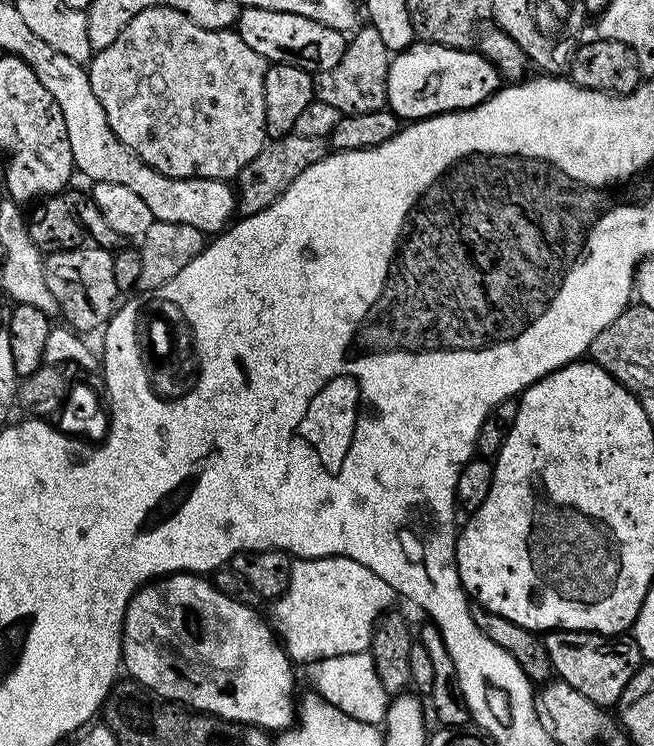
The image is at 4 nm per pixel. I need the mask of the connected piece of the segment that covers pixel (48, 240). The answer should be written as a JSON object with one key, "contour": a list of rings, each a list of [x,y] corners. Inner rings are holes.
{"contour":[[[72,191],[55,192],[31,209],[31,211],[33,210],[32,220],[30,216],[27,225],[32,241],[44,254],[69,252],[75,248],[85,247],[85,245],[115,249],[121,243],[122,237],[114,230],[110,230],[110,222],[106,222],[106,218],[102,218],[102,210],[98,210],[91,195],[87,191]]]}

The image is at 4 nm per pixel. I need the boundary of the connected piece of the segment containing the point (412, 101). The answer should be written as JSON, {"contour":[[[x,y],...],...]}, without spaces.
{"contour":[[[424,41],[414,42],[406,51],[397,53],[390,61],[387,72],[387,108],[404,122],[424,120],[443,112],[457,112],[472,108],[487,100],[501,87],[502,77],[497,68],[479,51],[442,47]]]}

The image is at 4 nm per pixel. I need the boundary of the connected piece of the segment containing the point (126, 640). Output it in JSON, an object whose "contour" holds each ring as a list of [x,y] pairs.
{"contour":[[[174,572],[171,576],[149,582],[132,595],[128,609],[124,615],[124,626],[120,638],[122,649],[122,668],[125,673],[136,683],[141,684],[149,692],[159,696],[162,700],[171,700],[173,704],[182,704],[193,712],[207,712],[209,716],[218,716],[222,720],[233,720],[239,724],[253,724],[265,730],[284,730],[293,723],[294,702],[292,706],[292,667],[293,661],[284,651],[279,639],[274,635],[269,621],[259,616],[256,608],[246,606],[226,594],[222,594],[211,579],[191,572]]]}

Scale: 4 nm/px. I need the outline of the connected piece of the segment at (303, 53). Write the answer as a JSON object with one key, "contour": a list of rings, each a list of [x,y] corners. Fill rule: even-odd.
{"contour":[[[244,8],[234,28],[240,33],[242,42],[246,42],[246,46],[250,46],[250,50],[254,50],[254,54],[261,56],[268,64],[298,66],[313,74],[335,66],[342,59],[346,43],[345,33],[330,26],[322,26],[322,22],[302,18],[302,14],[286,14],[261,8]]]}

